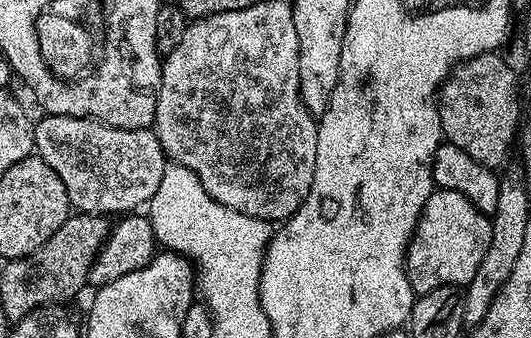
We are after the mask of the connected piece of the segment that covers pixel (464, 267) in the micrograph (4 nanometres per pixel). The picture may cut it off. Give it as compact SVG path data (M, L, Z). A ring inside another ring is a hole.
M432 190L429 201L425 201L425 209L417 221L415 231L411 234L411 241L407 244L407 276L409 285L416 296L429 293L438 287L466 288L469 281L473 281L473 273L477 273L477 265L481 265L481 257L485 257L485 249L489 249L491 240L491 220L469 197L461 197L461 193Z

